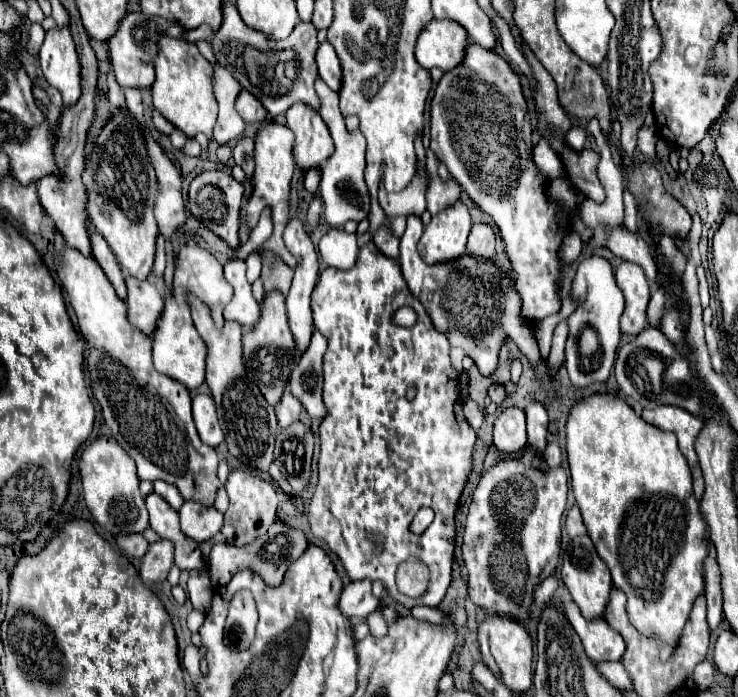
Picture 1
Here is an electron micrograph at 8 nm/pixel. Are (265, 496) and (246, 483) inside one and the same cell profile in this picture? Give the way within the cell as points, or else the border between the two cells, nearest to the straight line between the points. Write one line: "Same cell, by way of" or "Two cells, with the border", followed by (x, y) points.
Same cell, by way of (256, 492)

